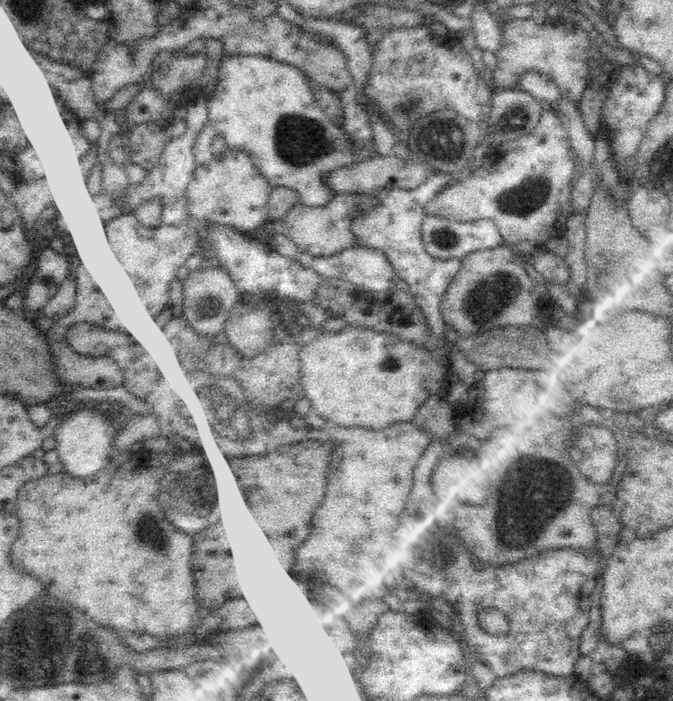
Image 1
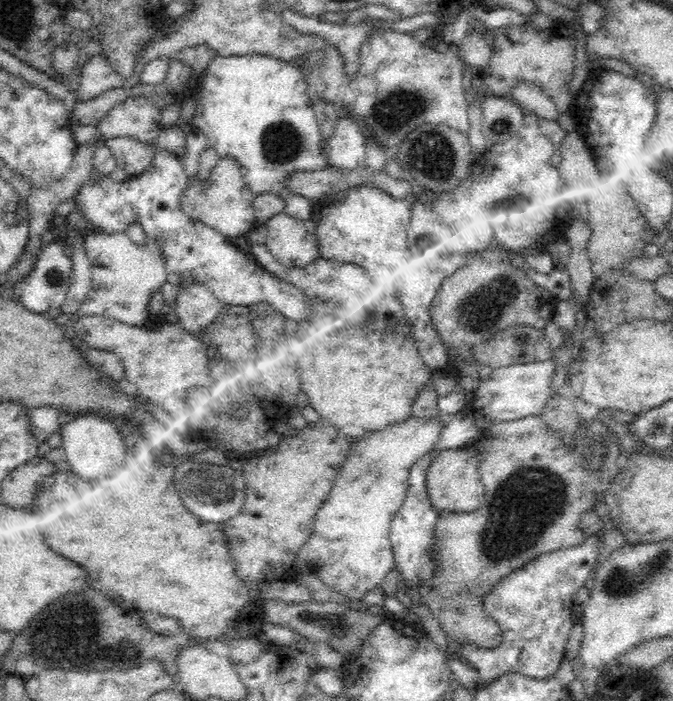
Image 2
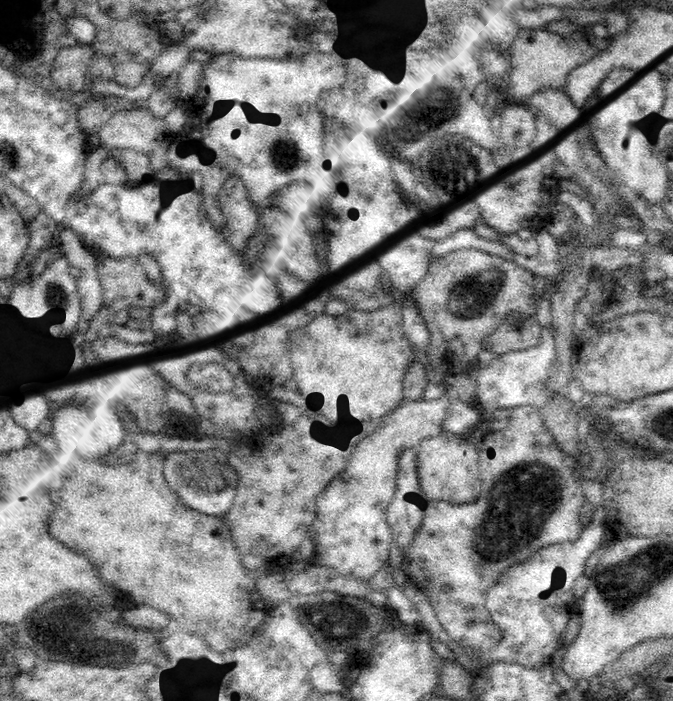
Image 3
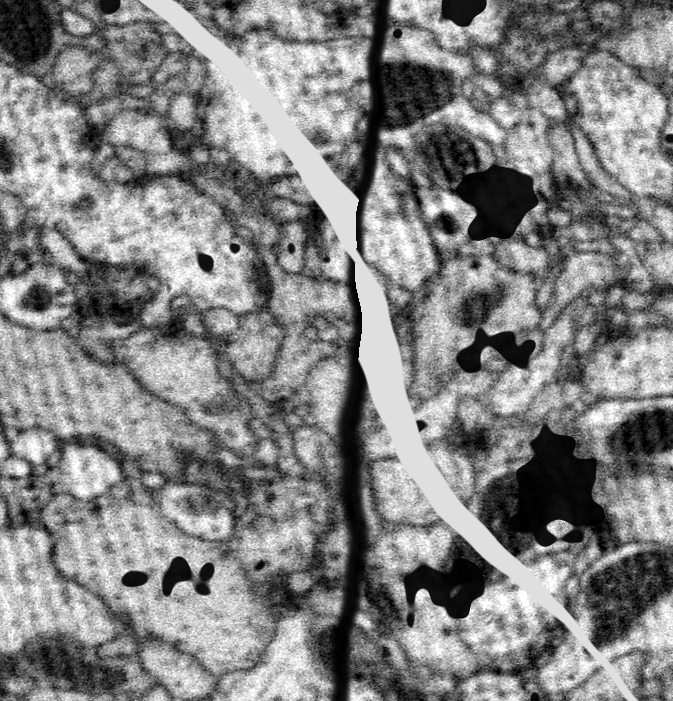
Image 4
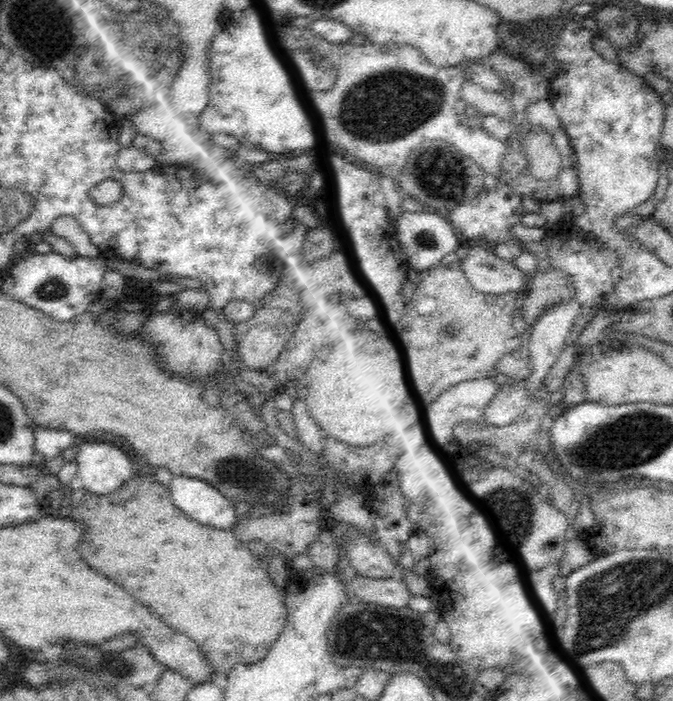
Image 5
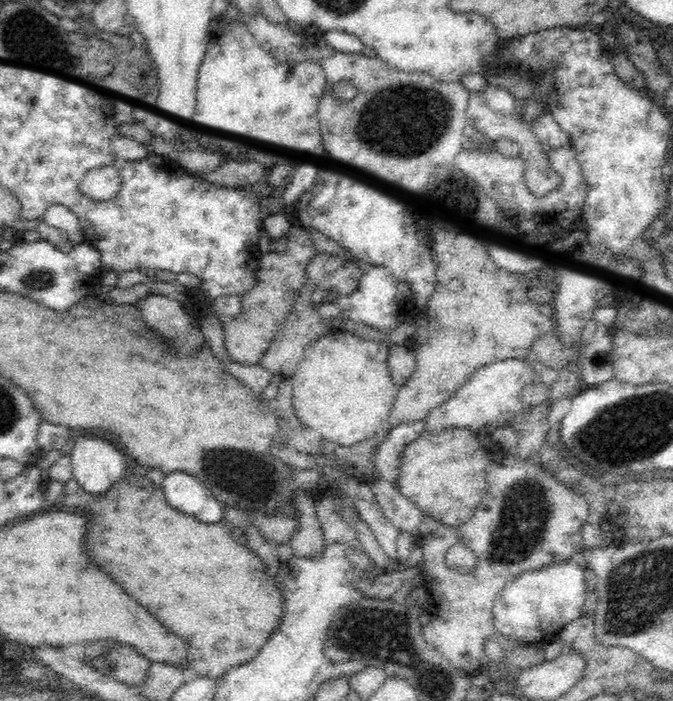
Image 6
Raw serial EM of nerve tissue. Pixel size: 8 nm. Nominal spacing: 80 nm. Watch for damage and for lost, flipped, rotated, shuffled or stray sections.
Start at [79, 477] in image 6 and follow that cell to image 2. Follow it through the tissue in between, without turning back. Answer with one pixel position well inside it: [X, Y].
[92, 445]

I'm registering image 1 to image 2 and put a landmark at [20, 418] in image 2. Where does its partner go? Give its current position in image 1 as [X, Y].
[14, 422]

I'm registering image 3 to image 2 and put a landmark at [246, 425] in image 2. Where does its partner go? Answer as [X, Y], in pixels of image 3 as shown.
[241, 413]

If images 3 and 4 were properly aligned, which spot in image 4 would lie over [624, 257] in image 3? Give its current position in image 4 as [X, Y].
[636, 262]

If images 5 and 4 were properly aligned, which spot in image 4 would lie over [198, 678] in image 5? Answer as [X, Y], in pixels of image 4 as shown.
[187, 690]

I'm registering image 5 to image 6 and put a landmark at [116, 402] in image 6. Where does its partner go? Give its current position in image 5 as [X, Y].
[122, 414]

